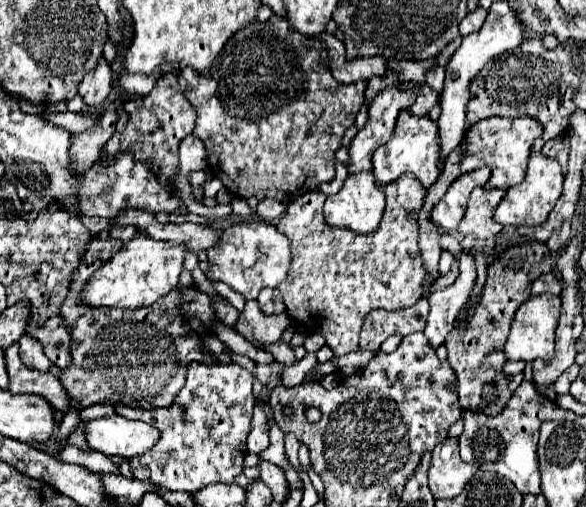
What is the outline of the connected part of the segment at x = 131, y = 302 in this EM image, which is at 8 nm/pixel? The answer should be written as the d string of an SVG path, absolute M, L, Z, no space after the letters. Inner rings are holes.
M137 234L131 242L123 244L99 270L91 274L85 288L79 294L79 304L89 308L121 308L137 310L153 306L161 296L179 286L179 274L183 270L185 248L179 244L157 242L145 234Z

